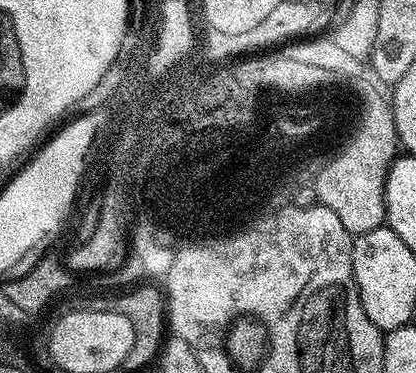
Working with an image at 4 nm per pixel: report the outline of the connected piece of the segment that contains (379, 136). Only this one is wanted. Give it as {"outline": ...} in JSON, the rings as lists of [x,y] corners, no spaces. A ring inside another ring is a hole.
{"outline":[[[372,94],[365,101],[368,104],[368,113],[362,134],[357,137],[345,157],[324,168],[315,184],[318,202],[335,211],[335,215],[339,215],[343,222],[343,227],[347,227],[347,231],[354,235],[380,229],[386,224],[385,184],[389,178],[389,170],[399,156],[392,104]]]}

